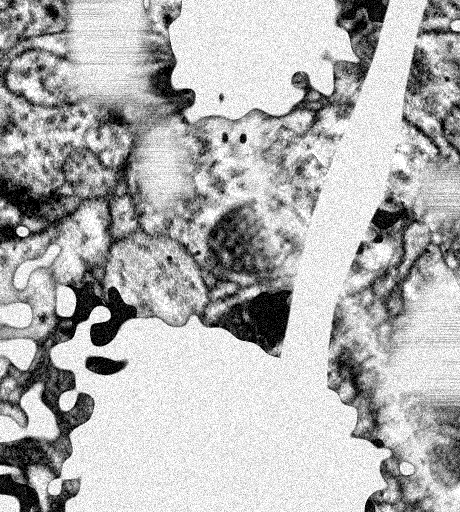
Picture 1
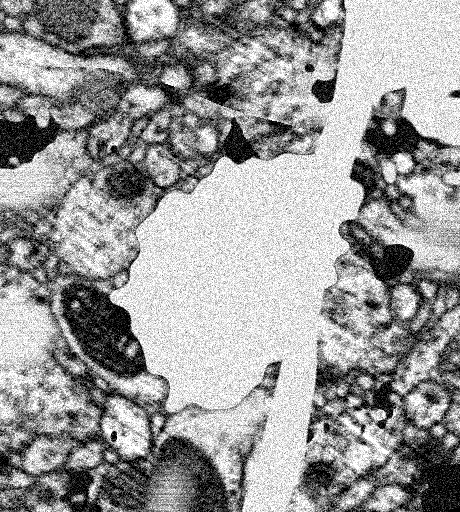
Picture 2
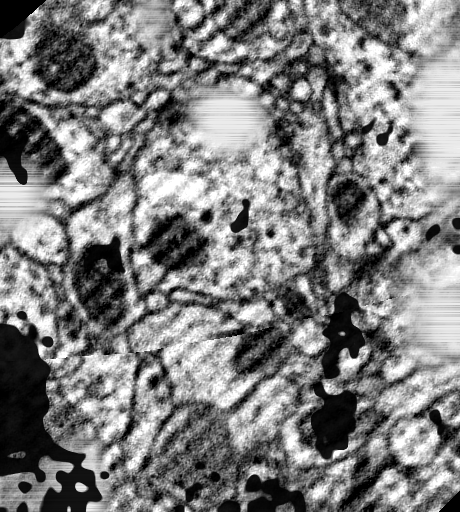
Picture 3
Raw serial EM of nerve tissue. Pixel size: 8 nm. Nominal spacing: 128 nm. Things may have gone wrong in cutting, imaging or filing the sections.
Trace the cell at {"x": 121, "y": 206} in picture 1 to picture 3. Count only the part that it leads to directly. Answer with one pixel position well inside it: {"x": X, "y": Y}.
{"x": 309, "y": 338}

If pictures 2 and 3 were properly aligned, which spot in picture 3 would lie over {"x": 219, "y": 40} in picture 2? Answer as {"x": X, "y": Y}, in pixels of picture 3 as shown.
{"x": 427, "y": 380}

